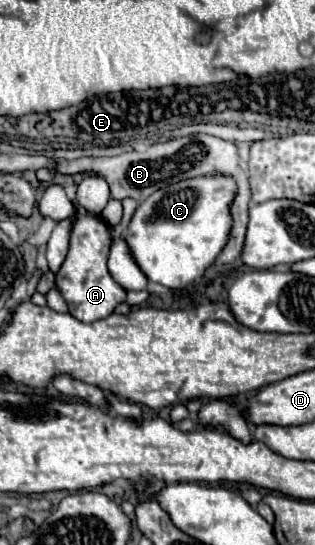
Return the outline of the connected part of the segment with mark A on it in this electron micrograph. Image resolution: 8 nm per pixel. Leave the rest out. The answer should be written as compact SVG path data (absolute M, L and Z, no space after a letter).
M76 212L72 234L70 234L70 250L68 256L56 274L56 286L62 292L70 314L82 322L96 322L114 312L118 304L126 300L126 290L110 276L108 272L108 254L112 246L110 226L102 216L92 216L88 212Z

